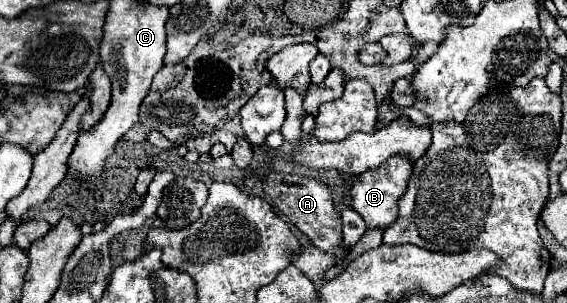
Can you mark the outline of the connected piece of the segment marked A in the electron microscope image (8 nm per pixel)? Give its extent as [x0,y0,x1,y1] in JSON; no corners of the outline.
[264,171,342,251]

